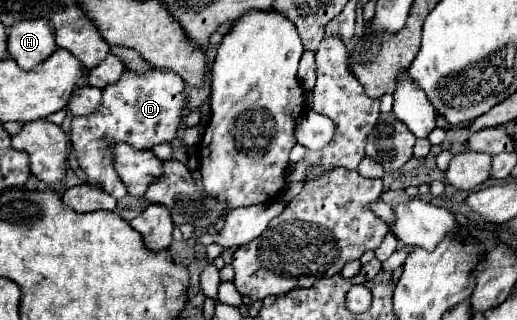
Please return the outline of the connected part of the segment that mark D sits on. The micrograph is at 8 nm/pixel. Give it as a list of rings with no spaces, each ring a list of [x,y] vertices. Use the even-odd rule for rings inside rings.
[[[126,70],[124,78],[120,78],[116,86],[104,88],[102,106],[96,114],[72,120],[70,142],[76,152],[78,166],[86,174],[88,186],[100,188],[116,200],[124,198],[126,186],[118,180],[112,168],[112,158],[106,152],[108,144],[126,142],[138,150],[148,150],[154,144],[170,142],[178,130],[184,108],[184,80],[178,74],[170,70],[154,70],[138,76],[132,70]]]

